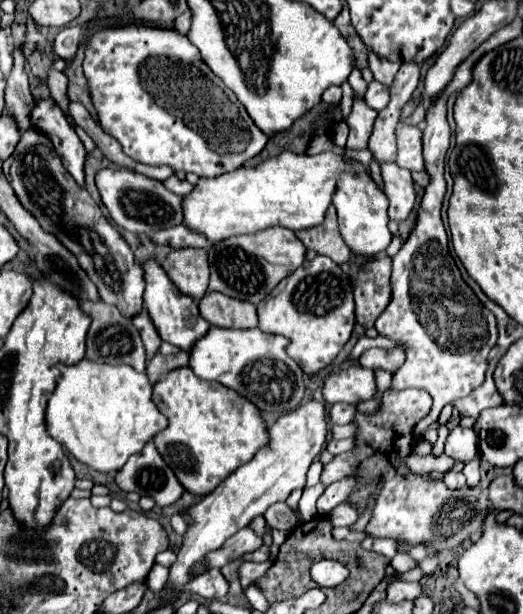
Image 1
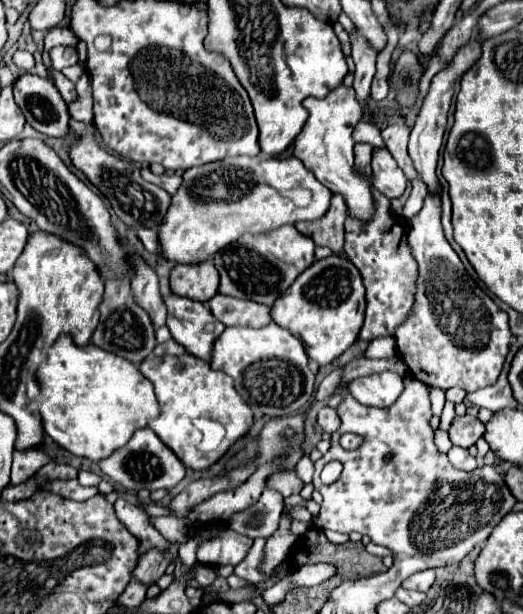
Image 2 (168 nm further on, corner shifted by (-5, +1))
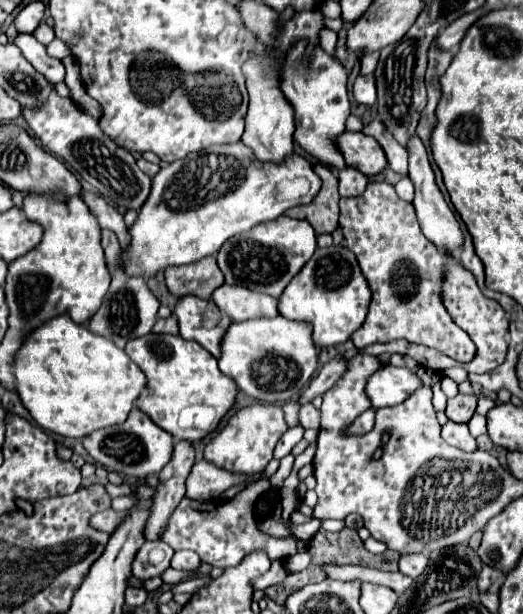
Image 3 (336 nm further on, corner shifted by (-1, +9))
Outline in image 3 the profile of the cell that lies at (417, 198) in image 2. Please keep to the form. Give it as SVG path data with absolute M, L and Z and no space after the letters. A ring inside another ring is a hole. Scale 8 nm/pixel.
M405 176L405 178L401 178L399 182L397 182L397 186L395 186L395 190L397 190L397 194L399 194L399 198L403 198L405 202L411 202L413 200L413 182Z

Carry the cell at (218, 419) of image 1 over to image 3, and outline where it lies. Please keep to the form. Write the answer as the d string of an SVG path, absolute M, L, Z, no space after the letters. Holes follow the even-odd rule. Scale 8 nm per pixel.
M147 334L129 342L125 352L147 376L147 388L135 406L175 440L187 440L189 444L203 440L235 404L237 384L217 368L215 356L197 342L183 340L181 336Z

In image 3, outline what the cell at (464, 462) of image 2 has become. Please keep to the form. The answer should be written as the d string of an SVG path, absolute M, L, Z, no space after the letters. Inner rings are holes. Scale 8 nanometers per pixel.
M447 422L441 430L441 436L447 444L463 450L463 452L473 452L477 450L475 446L475 438L469 434L467 424L455 424L455 422Z

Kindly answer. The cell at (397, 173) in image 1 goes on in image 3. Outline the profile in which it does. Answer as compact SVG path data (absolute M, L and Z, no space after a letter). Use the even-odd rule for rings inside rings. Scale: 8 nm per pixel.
M343 132L337 138L347 166L357 166L367 176L377 176L387 168L387 158L381 146L363 132Z

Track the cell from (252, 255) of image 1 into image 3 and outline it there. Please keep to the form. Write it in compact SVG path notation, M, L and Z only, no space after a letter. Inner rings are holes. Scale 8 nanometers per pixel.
M279 216L271 222L257 224L255 228L229 238L217 254L217 264L227 284L245 286L249 290L279 298L285 286L291 282L291 278L313 256L315 246L315 232L309 226L309 222Z

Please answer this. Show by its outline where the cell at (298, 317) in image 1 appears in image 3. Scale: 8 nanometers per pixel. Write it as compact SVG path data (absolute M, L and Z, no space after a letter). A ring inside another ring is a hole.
M345 246L317 248L311 260L287 284L279 298L279 314L289 320L307 322L313 326L313 342L317 348L343 344L363 324L371 292L357 258Z

